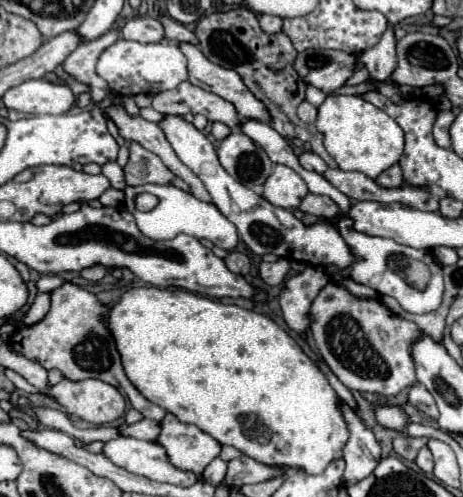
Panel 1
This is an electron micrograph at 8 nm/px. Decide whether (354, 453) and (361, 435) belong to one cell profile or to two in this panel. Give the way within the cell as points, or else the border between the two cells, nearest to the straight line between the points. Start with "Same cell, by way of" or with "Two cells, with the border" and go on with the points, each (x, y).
Same cell, by way of (354, 437)

